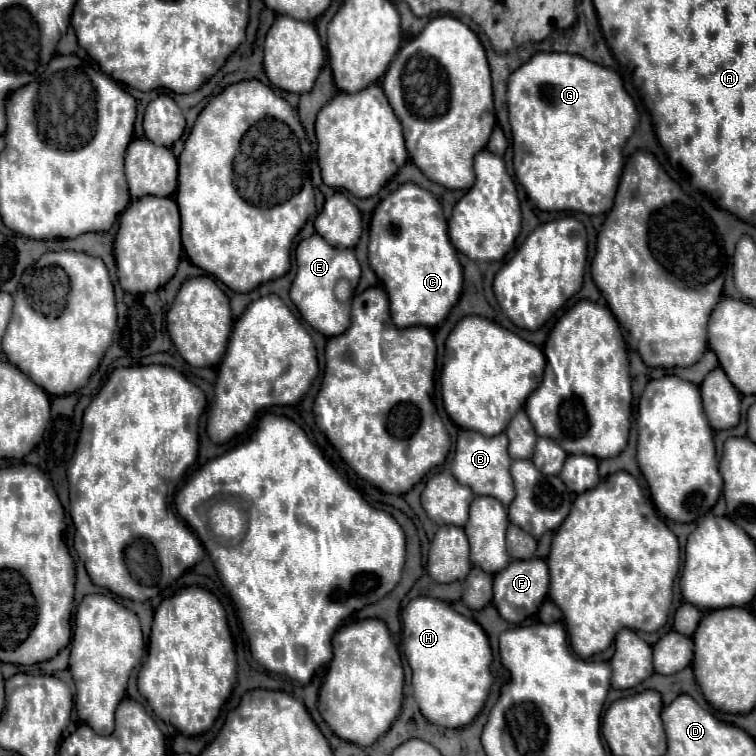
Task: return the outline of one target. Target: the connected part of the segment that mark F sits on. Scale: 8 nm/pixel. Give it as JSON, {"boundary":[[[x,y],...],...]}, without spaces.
{"boundary":[[[531,558],[531,560],[511,560],[505,570],[495,574],[495,584],[493,584],[493,604],[497,606],[499,614],[513,624],[519,624],[533,614],[537,614],[539,606],[547,598],[547,588],[549,588],[549,568],[547,562],[541,558]]]}

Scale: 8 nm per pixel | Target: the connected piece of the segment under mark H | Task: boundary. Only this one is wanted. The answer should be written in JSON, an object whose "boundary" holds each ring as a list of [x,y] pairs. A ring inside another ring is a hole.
{"boundary":[[[431,596],[413,598],[401,620],[403,652],[413,672],[413,696],[421,714],[443,728],[467,726],[485,706],[493,686],[493,652],[483,628]]]}

